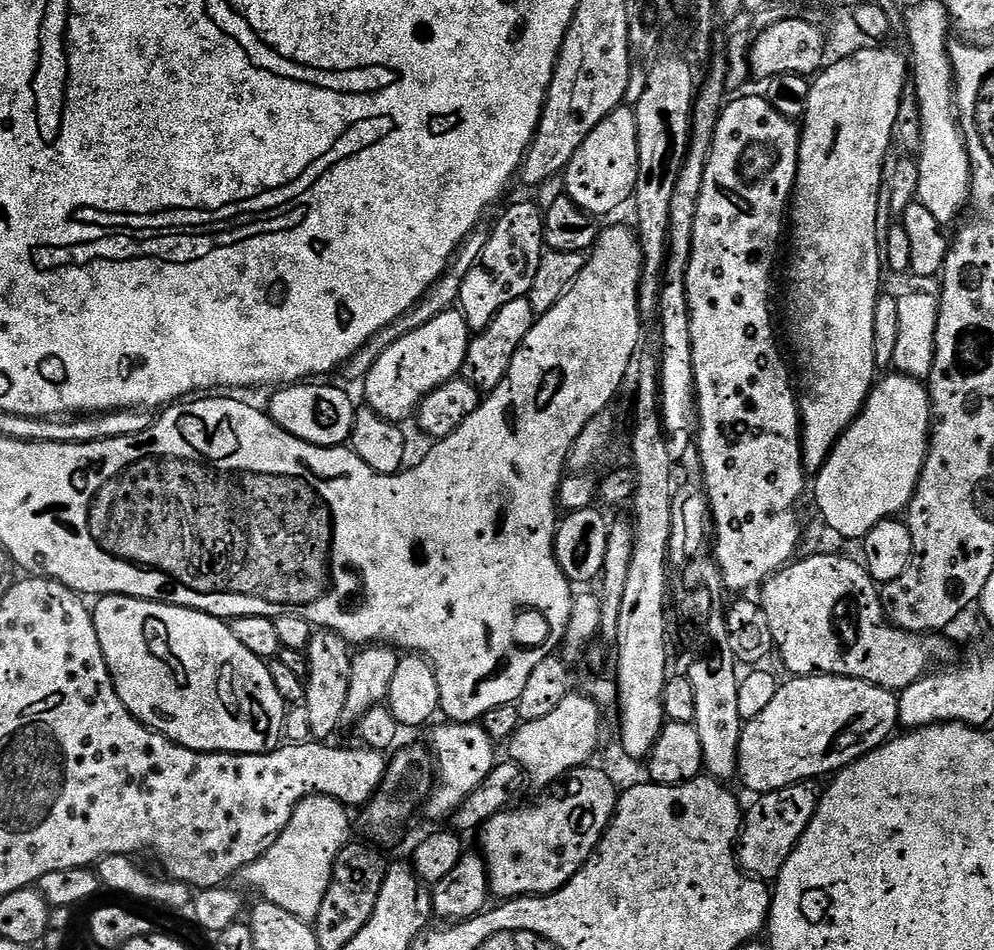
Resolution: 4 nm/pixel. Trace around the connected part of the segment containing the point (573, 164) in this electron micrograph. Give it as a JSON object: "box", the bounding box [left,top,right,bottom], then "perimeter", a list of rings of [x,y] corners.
{"box":[562,106,638,218],"perimeter":[[[621,106],[602,118],[602,122],[598,122],[598,126],[590,130],[586,142],[578,146],[574,158],[570,158],[562,173],[563,191],[575,204],[582,206],[582,210],[586,210],[591,216],[603,218],[633,199],[635,183],[638,181],[638,166],[635,114],[631,107]]]}

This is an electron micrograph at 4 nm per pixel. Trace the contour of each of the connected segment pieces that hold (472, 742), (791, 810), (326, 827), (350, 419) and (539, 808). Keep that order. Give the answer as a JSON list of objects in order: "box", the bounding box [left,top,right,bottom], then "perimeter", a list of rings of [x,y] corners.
[{"box":[422,722,498,821],"perimeter":[[[443,722],[426,740],[430,749],[431,759],[434,761],[434,780],[432,791],[423,801],[422,808],[432,820],[447,821],[486,778],[495,770],[498,763],[496,757],[496,744],[492,736],[480,722],[471,724],[457,724],[455,722]]]},{"box":[738,784,818,882],"perimeter":[[[791,784],[773,792],[757,795],[752,805],[747,805],[742,816],[742,827],[738,841],[738,863],[750,876],[765,882],[775,881],[786,858],[796,849],[796,843],[802,838],[806,826],[816,813],[818,792],[812,786]]]},{"box":[238,796,350,921],"perimeter":[[[307,796],[296,807],[286,830],[282,830],[272,848],[246,865],[238,873],[238,880],[253,888],[257,897],[268,900],[274,906],[282,906],[282,910],[294,914],[294,918],[315,921],[330,886],[335,858],[350,840],[348,815],[349,809],[333,796]]]},{"box":[266,382,357,448],"perimeter":[[[301,382],[281,387],[266,405],[267,411],[282,430],[316,444],[319,448],[339,448],[349,443],[356,421],[357,405],[340,388],[328,382]]]},{"box":[479,767,618,901],"perimeter":[[[592,767],[575,768],[555,786],[549,787],[541,795],[545,795],[541,800],[536,800],[525,808],[513,807],[494,814],[479,829],[479,851],[488,869],[488,882],[493,897],[500,896],[496,898],[505,901],[521,896],[548,896],[559,888],[565,888],[570,878],[574,878],[574,874],[582,870],[584,863],[596,854],[604,831],[608,829],[608,823],[616,812],[618,787],[602,769]]]}]

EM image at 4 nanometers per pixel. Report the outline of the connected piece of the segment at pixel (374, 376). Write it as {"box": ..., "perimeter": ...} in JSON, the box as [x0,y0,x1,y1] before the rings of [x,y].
{"box":[362,310,470,425],"perimeter":[[[449,310],[430,318],[426,326],[410,330],[398,342],[386,346],[370,366],[362,381],[363,403],[391,424],[403,425],[413,419],[416,407],[438,386],[457,379],[463,373],[470,333],[463,312]]]}

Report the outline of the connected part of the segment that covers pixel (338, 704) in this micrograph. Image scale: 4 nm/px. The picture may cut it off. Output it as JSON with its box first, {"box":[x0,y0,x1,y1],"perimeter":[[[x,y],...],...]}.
{"box":[304,630,353,742],"perimeter":[[[316,630],[312,633],[312,640],[306,649],[308,657],[308,674],[304,688],[304,712],[308,715],[308,728],[312,731],[311,739],[316,742],[328,742],[332,735],[339,730],[340,724],[345,723],[344,711],[346,710],[346,693],[350,691],[350,666],[352,665],[353,653],[350,646],[342,637],[333,632]]]}

